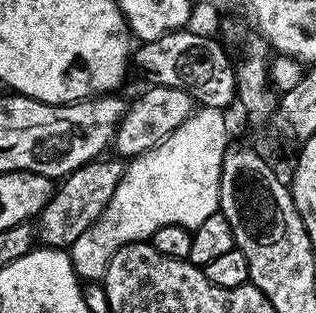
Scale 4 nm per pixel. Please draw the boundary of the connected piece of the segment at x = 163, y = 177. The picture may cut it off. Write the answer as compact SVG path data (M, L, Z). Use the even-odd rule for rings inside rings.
M194 108L192 115L183 123L183 127L175 127L175 131L159 147L147 151L143 155L132 158L125 166L125 173L119 179L119 187L115 187L115 195L111 195L111 203L99 215L99 219L67 252L73 260L73 270L85 283L104 282L109 260L119 251L119 247L130 245L136 241L149 241L159 227L178 225L190 231L197 229L203 219L221 208L221 164L227 146L230 144L229 129L225 126L226 114L219 109Z

